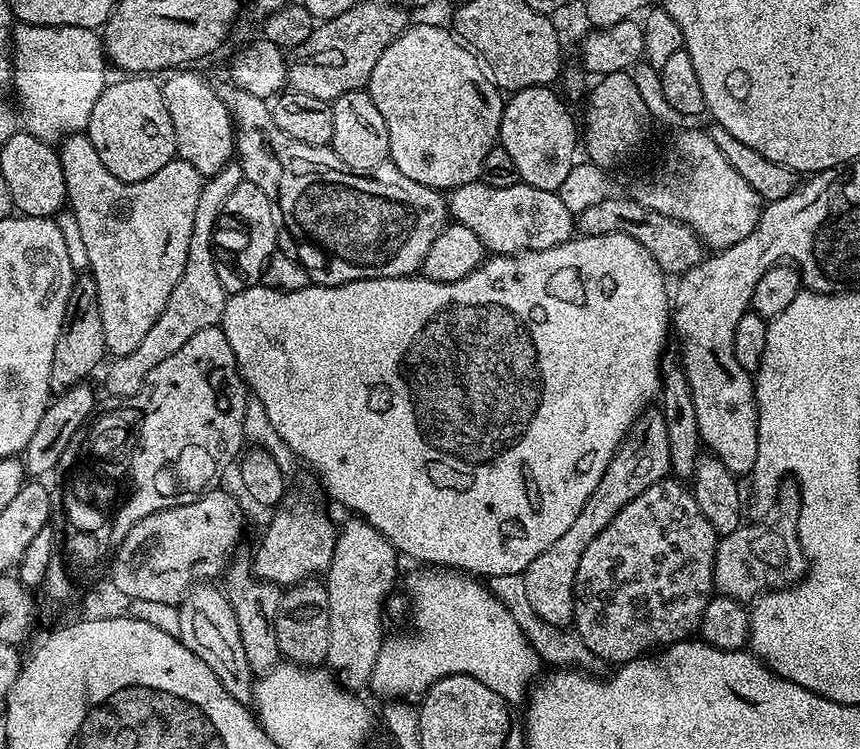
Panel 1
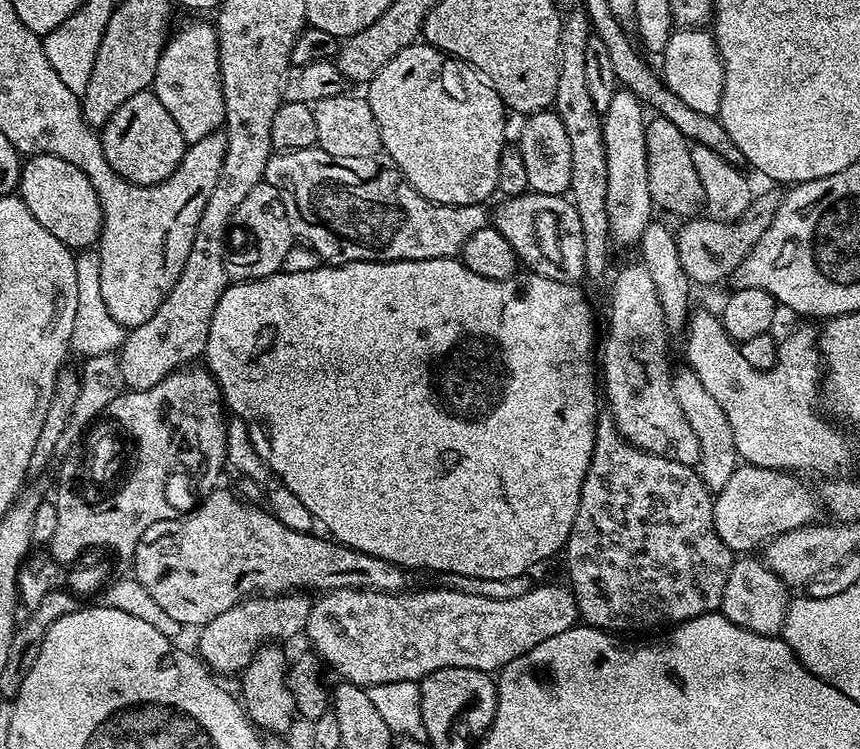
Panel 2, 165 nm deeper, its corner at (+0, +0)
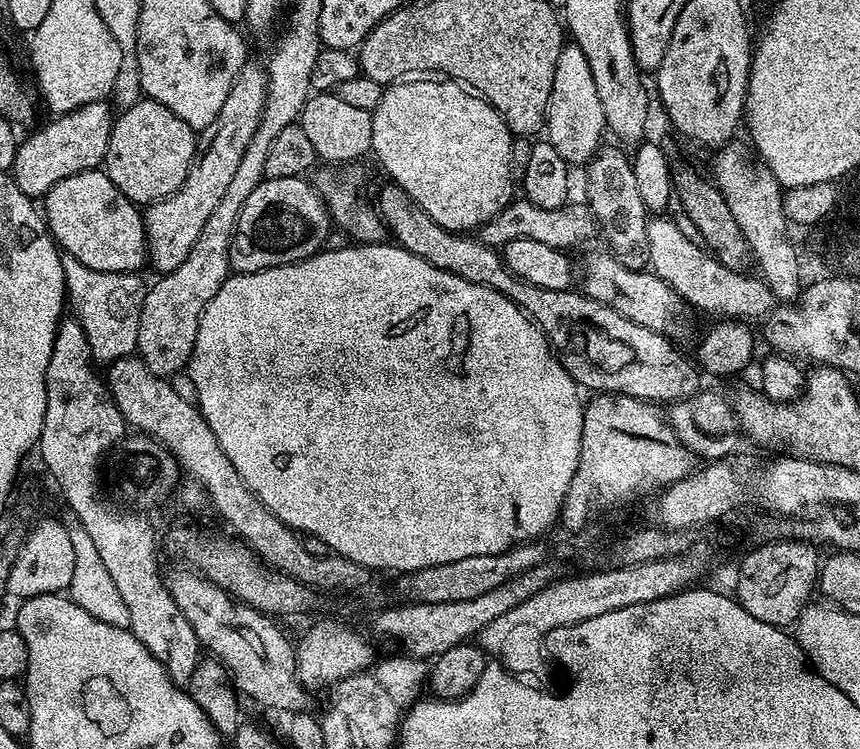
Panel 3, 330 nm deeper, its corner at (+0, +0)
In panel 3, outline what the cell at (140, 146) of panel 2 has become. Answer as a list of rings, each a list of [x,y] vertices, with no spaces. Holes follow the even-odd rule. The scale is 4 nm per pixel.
[[[141,98],[113,119],[102,171],[133,204],[153,204],[174,194],[182,182],[186,182],[186,174],[196,156],[197,139],[194,129],[166,110],[166,106],[156,100]]]

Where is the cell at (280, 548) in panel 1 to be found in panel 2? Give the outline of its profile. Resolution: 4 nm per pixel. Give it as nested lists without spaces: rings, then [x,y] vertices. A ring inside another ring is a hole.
[[[303,591],[286,592],[278,596],[253,594],[238,601],[226,614],[218,614],[209,624],[203,625],[200,632],[198,655],[213,673],[244,671],[258,649],[265,644],[292,640],[303,633],[308,626],[310,610],[314,600]]]

